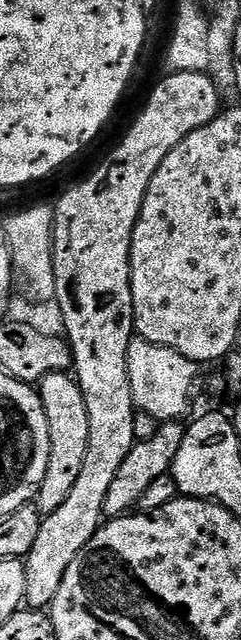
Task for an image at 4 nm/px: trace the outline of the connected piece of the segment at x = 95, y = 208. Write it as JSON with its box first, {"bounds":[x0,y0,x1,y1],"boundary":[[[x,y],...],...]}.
{"bounds":[23,71,223,610],"boundary":[[[179,71],[170,72],[168,76],[150,91],[141,114],[134,119],[125,138],[106,155],[105,162],[90,177],[71,186],[58,199],[57,205],[52,206],[55,301],[61,304],[61,321],[65,324],[63,333],[69,342],[69,350],[73,352],[72,372],[83,391],[83,399],[87,399],[91,439],[87,439],[87,459],[83,459],[79,480],[75,482],[71,496],[56,511],[44,514],[39,535],[31,551],[23,558],[27,571],[25,605],[31,609],[48,610],[63,583],[63,575],[67,575],[67,567],[75,563],[75,555],[79,555],[79,551],[83,551],[83,547],[87,547],[87,543],[91,543],[91,539],[101,530],[107,490],[111,488],[119,467],[123,467],[123,459],[127,459],[135,444],[135,415],[138,410],[133,403],[131,375],[127,367],[129,345],[135,339],[131,299],[131,243],[147,187],[155,171],[159,171],[159,163],[167,159],[171,150],[179,147],[179,143],[183,143],[191,131],[207,127],[207,123],[211,123],[211,119],[215,119],[223,109],[221,93],[216,83],[209,78],[208,72]]]}

